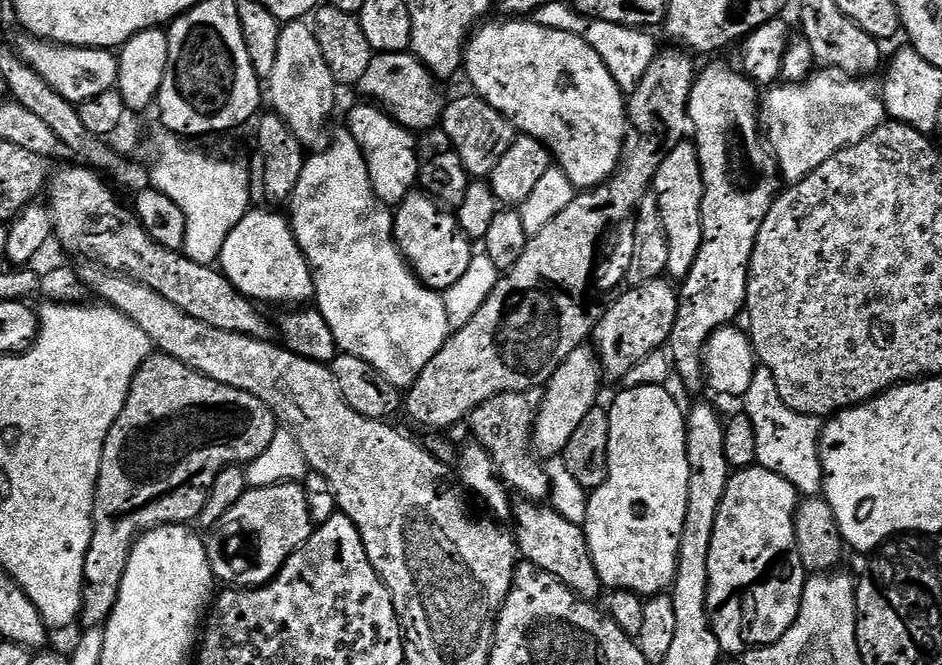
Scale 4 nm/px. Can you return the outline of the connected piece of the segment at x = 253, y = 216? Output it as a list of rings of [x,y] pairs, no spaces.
[[[251,209],[239,220],[237,226],[232,228],[220,251],[219,269],[241,295],[254,302],[292,304],[288,306],[300,306],[303,305],[300,303],[306,301],[309,303],[315,297],[312,271],[293,236],[291,223],[285,215],[282,217],[276,214],[277,211],[263,209]]]

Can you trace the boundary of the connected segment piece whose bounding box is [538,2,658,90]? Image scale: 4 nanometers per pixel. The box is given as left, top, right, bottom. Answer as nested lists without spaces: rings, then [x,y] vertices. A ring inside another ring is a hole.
[[[554,2],[546,10],[546,14],[539,17],[538,22],[547,28],[560,28],[564,32],[569,32],[578,38],[582,38],[600,55],[601,62],[610,70],[610,74],[616,80],[616,85],[621,90],[636,88],[642,78],[642,74],[646,74],[650,62],[656,57],[658,51],[658,45],[648,37],[651,35],[644,30],[623,28],[610,22],[593,21],[588,23],[573,11],[567,11],[564,12],[560,2]]]

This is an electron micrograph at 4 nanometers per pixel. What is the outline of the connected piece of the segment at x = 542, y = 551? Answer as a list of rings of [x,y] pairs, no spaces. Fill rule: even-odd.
[[[520,502],[515,508],[516,505],[511,509],[510,517],[512,516],[512,524],[516,527],[514,539],[519,548],[519,555],[541,572],[548,572],[554,579],[562,581],[580,599],[595,601],[595,596],[602,592],[602,585],[596,577],[592,559],[588,554],[583,527],[579,523],[567,520],[551,506]]]

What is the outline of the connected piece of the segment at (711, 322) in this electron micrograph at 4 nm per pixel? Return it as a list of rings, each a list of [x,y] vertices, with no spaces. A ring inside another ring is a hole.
[[[712,64],[708,69],[701,71],[697,75],[694,86],[692,87],[692,93],[688,99],[688,122],[691,131],[696,131],[696,137],[694,137],[694,143],[696,145],[696,153],[700,159],[700,165],[702,166],[702,182],[704,183],[704,201],[702,202],[702,246],[698,250],[698,258],[694,258],[694,266],[690,270],[690,274],[679,285],[678,299],[680,305],[678,306],[678,314],[676,315],[676,321],[672,327],[672,333],[668,339],[666,345],[667,351],[670,353],[671,363],[674,365],[674,372],[680,375],[680,380],[689,388],[690,391],[696,392],[705,383],[704,379],[704,361],[702,359],[704,354],[704,347],[709,338],[720,328],[729,327],[733,323],[732,320],[736,315],[743,313],[746,308],[746,301],[748,299],[748,263],[752,261],[752,251],[756,245],[756,239],[758,238],[758,230],[762,226],[762,222],[766,218],[766,214],[772,208],[772,202],[776,199],[778,193],[781,191],[780,184],[782,185],[781,177],[778,175],[778,161],[771,151],[768,152],[764,149],[764,144],[760,141],[760,136],[756,133],[756,116],[758,120],[758,96],[756,100],[756,92],[758,92],[757,85],[746,82],[744,74],[738,70],[727,68],[724,64]]]

